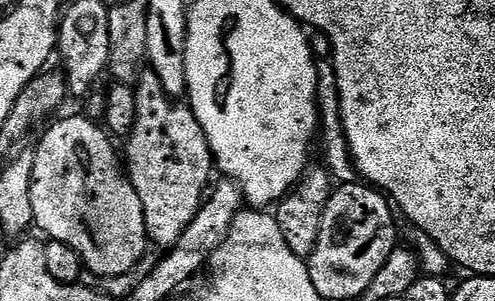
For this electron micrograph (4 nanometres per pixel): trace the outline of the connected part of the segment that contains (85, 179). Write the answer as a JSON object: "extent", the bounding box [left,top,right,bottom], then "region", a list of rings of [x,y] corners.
{"extent":[31,120,149,276],"region":[[[67,120],[63,132],[44,134],[42,162],[33,166],[31,179],[35,224],[44,232],[44,237],[59,240],[74,250],[86,271],[88,268],[95,276],[123,276],[138,266],[139,259],[149,249],[145,214],[137,190],[133,190],[127,179],[120,153],[118,156],[111,145],[112,137],[100,125],[99,128],[91,120]]]}

